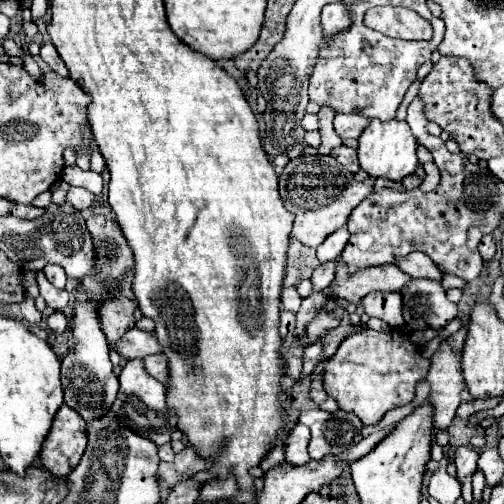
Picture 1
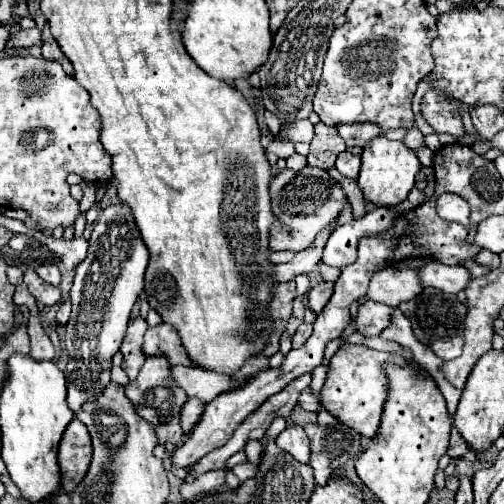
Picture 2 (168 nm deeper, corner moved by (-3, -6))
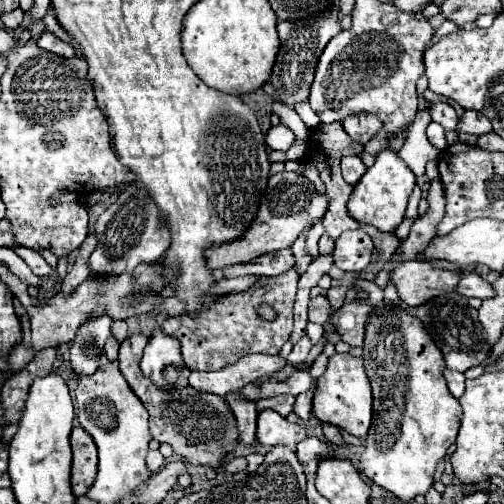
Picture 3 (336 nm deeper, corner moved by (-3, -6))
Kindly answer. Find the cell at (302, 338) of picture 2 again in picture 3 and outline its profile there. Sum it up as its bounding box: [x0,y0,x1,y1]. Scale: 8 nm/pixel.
[287,336,311,364]

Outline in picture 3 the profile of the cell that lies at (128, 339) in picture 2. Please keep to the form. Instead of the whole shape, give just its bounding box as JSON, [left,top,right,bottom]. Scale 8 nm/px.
[119,334,237,466]

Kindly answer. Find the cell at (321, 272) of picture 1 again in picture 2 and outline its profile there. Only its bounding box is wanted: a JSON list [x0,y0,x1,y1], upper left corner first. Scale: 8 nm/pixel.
[307,282,333,314]

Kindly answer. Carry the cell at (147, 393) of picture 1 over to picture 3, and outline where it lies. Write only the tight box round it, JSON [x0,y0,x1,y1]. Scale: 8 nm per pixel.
[141,330,189,390]

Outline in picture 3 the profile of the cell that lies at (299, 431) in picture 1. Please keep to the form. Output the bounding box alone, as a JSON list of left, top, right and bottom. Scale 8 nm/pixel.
[257,410,305,452]

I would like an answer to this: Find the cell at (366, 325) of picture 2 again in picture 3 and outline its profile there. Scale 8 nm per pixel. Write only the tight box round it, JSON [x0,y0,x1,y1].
[333,302,375,346]

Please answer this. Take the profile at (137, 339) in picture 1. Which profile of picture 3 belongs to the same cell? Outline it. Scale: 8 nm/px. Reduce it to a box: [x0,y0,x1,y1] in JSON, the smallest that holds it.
[161,270,299,370]

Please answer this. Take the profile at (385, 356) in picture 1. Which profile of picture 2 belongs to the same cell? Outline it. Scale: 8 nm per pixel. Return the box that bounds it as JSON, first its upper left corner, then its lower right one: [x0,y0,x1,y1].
[321,344,391,438]

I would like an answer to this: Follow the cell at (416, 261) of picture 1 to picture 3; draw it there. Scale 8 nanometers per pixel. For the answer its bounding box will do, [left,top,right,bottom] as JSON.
[455,272,493,298]

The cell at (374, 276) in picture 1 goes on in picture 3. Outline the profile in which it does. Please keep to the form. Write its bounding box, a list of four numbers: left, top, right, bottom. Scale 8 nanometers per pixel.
[391,260,457,306]

